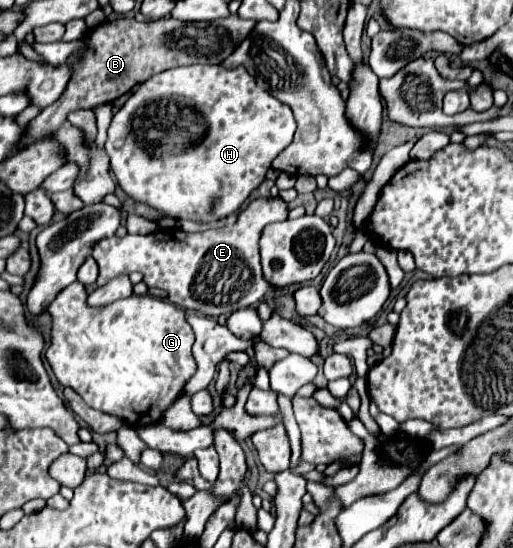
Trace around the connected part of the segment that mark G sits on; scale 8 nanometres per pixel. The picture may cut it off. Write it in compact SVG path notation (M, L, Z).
M80 282L64 288L56 300L48 306L52 316L50 346L46 360L62 386L70 386L84 402L100 412L118 416L132 428L142 428L160 422L164 412L180 398L184 384L196 372L196 360L192 356L192 328L186 324L184 310L154 296L124 298L101 307L86 304L86 290Z

